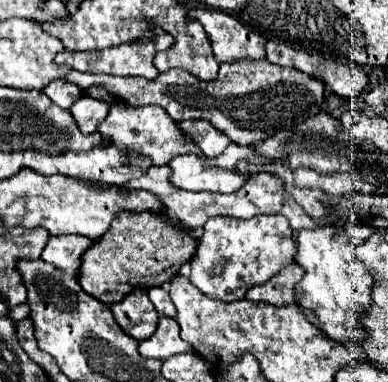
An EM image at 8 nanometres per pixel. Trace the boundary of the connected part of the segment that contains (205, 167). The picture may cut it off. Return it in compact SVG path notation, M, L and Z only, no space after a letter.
M231 143L217 159L201 161L197 155L181 155L169 161L173 171L171 183L185 191L237 191L247 177L237 173L233 165L237 165L241 157L249 157L249 153L253 153L253 147L239 147Z

